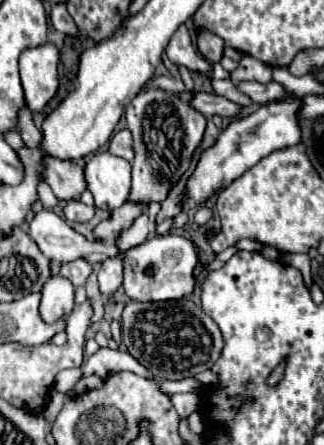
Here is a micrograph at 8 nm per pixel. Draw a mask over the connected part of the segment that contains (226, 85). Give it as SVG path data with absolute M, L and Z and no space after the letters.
M215 80L213 88L215 88L215 94L219 94L219 96L223 96L223 98L235 102L235 104L239 104L241 108L247 106L247 94L237 92L237 88L235 88L235 84L231 80Z

